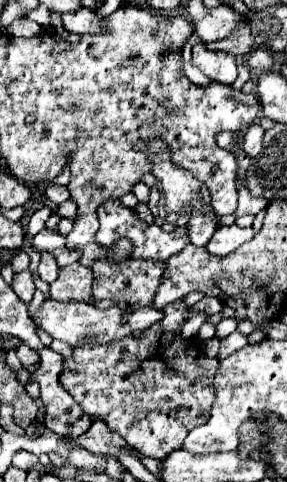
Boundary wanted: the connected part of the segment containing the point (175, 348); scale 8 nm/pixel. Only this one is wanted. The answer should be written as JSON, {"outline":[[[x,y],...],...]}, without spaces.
{"outline":[[[182,301],[168,305],[164,309],[164,319],[144,331],[140,339],[128,337],[120,343],[110,343],[108,347],[76,347],[74,355],[64,361],[60,375],[62,387],[74,397],[84,413],[94,419],[102,417],[112,431],[120,433],[128,441],[132,449],[158,461],[180,449],[184,437],[196,425],[208,421],[214,403],[214,375],[218,369],[218,359],[206,357],[194,341],[182,339],[180,327],[184,325],[184,311],[188,311],[188,307]]]}

